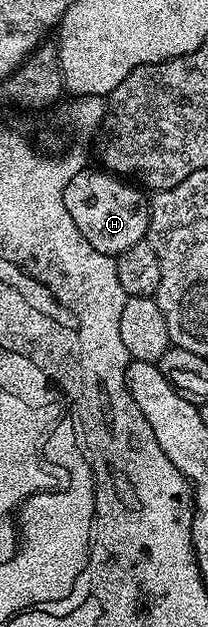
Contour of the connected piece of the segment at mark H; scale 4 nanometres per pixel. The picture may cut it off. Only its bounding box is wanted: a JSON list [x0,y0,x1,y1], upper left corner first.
[63,169,150,257]

